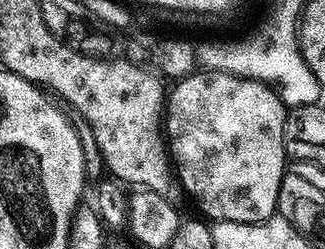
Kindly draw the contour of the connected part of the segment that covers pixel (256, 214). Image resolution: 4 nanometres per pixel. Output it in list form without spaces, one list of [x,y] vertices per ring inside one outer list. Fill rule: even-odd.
[[[205,71],[202,75],[189,74],[175,81],[176,89],[169,91],[166,96],[166,136],[170,141],[170,156],[174,161],[174,171],[178,183],[185,193],[188,192],[196,199],[196,204],[205,212],[203,215],[212,222],[238,222],[239,224],[261,224],[263,220],[270,220],[277,215],[276,203],[278,190],[286,169],[286,153],[284,151],[284,117],[286,105],[280,100],[276,89],[260,80],[251,80],[246,77],[235,76],[234,73],[222,71]]]

